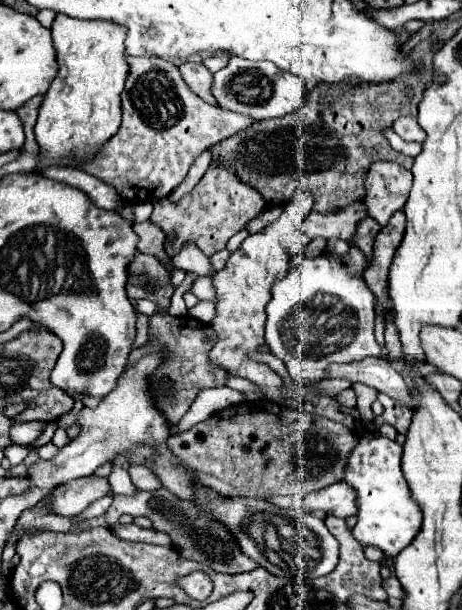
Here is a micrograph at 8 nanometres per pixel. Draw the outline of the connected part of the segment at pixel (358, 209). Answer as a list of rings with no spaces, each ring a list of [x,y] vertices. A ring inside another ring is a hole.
[[[355,202],[335,214],[319,214],[319,212],[309,212],[309,216],[301,222],[301,230],[309,236],[323,236],[323,238],[341,238],[349,240],[355,232],[355,226],[359,220],[367,216],[367,210],[363,202]]]

